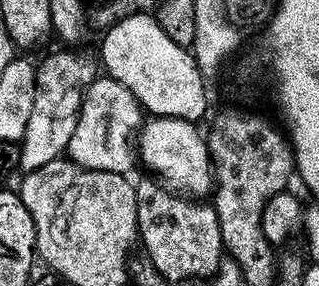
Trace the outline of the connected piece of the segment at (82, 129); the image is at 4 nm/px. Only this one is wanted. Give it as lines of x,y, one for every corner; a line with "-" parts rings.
107,75
97,76
84,90
77,127
70,138
66,152
67,160
82,169
127,174
132,161
134,165
134,138
137,136
141,124
142,110
140,104
134,99
134,95
130,91
126,91
126,87
122,87
122,83
118,83
114,78

